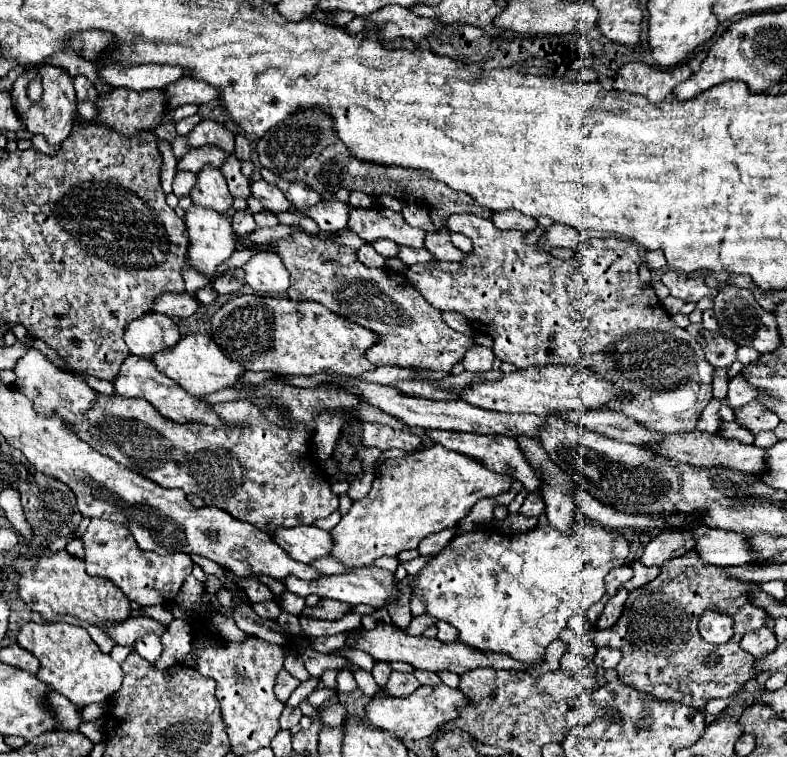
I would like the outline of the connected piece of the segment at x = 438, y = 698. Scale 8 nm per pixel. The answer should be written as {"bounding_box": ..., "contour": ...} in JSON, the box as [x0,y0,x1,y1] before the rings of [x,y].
{"bounding_box":[365,685,465,741],"contour":[[[447,685],[437,687],[419,687],[413,695],[397,699],[397,697],[373,697],[365,709],[365,719],[369,725],[393,733],[401,741],[415,741],[431,737],[433,731],[447,721],[453,721],[459,713],[457,709],[465,705],[465,697],[459,689],[449,689]]]}

